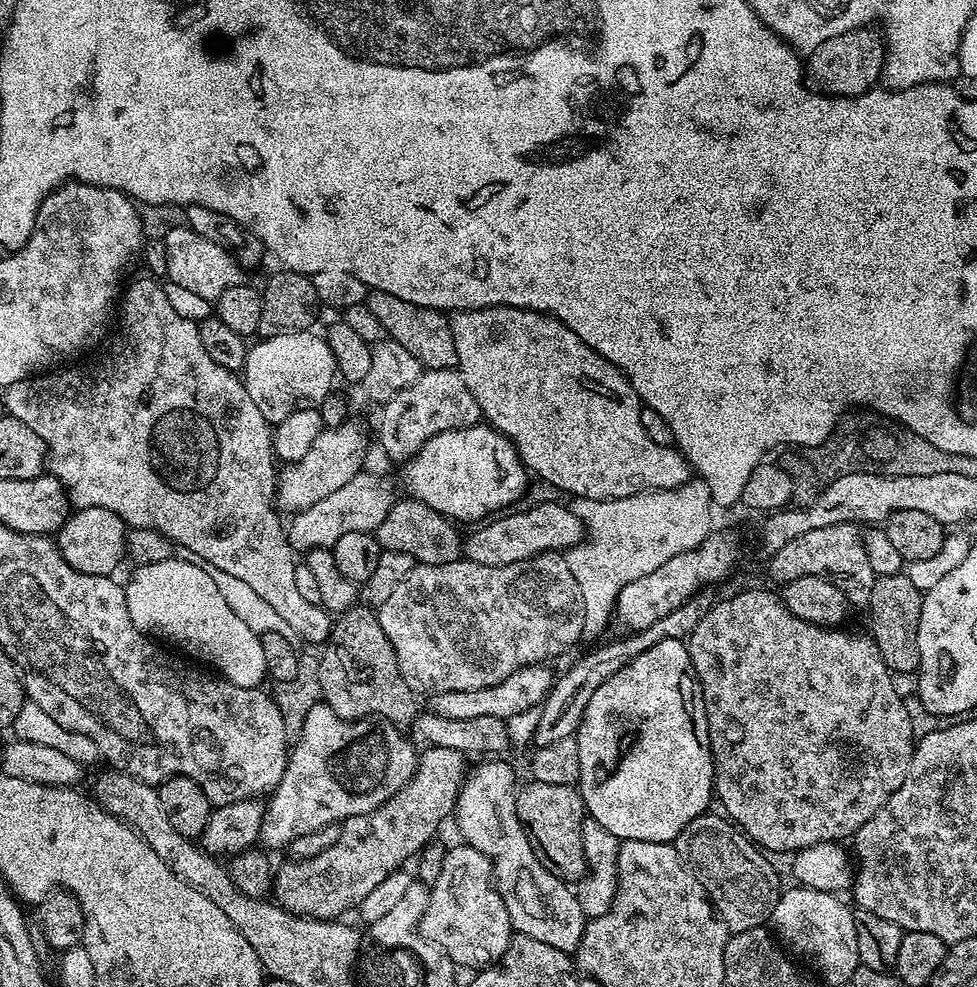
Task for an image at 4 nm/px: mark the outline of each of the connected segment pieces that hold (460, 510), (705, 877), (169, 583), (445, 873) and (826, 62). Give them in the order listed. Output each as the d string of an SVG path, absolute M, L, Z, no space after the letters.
M484 422L430 438L403 468L407 495L438 510L438 514L453 522L484 522L493 514L511 509L511 504L523 494L530 481L530 473L520 461L516 447Z
M712 815L694 818L684 827L674 841L676 852L708 893L716 915L724 921L729 933L767 925L782 891L780 876L768 861L771 859L731 820Z
M173 558L166 562L141 564L135 569L136 573L126 580L124 593L126 594L126 606L130 610L130 618L136 629L148 633L153 638L159 638L161 641L169 640L169 642L164 641L169 645L177 644L177 646L172 646L179 649L181 653L189 652L189 654L184 654L191 657L193 661L215 670L224 679L234 682L234 686L261 687L265 683L263 680L266 680L268 676L266 653L262 650L260 641L261 633L250 630L250 626L246 626L246 622L242 622L242 618L238 618L238 614L230 610L228 597L221 581L203 563L193 563Z
M463 842L457 845L445 851L438 882L430 886L430 902L424 912L422 932L436 936L435 947L452 959L453 964L461 969L479 970L495 964L506 954L514 933L510 914L506 914L506 902L502 902L498 894L492 878L492 864L486 854Z
M872 26L851 28L842 34L834 34L834 38L826 38L826 42L813 48L806 60L806 72L811 83L830 96L860 96L873 91L880 71L886 68L886 40L874 29Z

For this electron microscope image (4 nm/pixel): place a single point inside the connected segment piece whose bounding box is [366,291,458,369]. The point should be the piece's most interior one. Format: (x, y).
(428, 335)

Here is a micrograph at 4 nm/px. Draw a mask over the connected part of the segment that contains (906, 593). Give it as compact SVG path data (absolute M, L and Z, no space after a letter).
M906 574L882 576L872 587L872 593L867 607L872 608L872 629L870 635L880 652L881 658L886 662L888 671L893 674L899 672L915 673L920 666L918 654L918 622L922 614L923 595L910 582Z

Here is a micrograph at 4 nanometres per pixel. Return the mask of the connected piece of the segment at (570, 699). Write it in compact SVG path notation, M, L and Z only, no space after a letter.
M701 590L695 596L686 601L678 610L670 610L666 618L658 618L650 626L646 626L643 631L628 635L626 640L614 640L610 644L604 644L594 652L588 653L581 660L576 660L564 673L555 677L551 691L544 699L542 707L538 712L536 724L536 734L534 744L536 748L550 746L551 743L559 742L564 738L575 737L576 731L580 729L582 718L586 714L586 706L590 706L590 698L594 695L594 690L602 686L618 670L622 670L638 654L646 654L650 646L658 646L658 642L663 640L684 640L702 622L702 618L712 609L714 596L711 591Z

